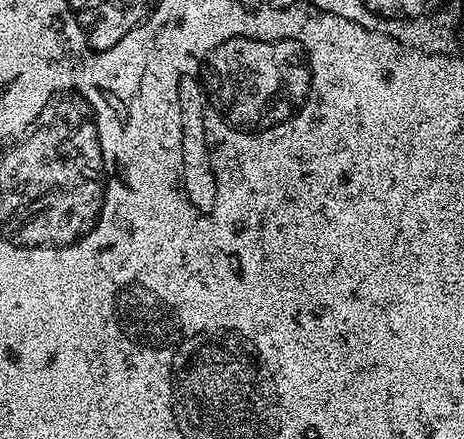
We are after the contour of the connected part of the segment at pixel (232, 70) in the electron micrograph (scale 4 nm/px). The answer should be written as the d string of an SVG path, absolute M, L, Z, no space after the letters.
M233 32L233 36L217 40L213 48L205 48L201 60L197 60L197 72L193 72L193 84L201 92L201 104L209 104L209 112L229 132L237 132L237 136L265 136L273 128L293 124L309 108L309 100L313 100L313 80L317 80L313 76L313 52L309 52L309 44L301 36L249 36L249 32Z

